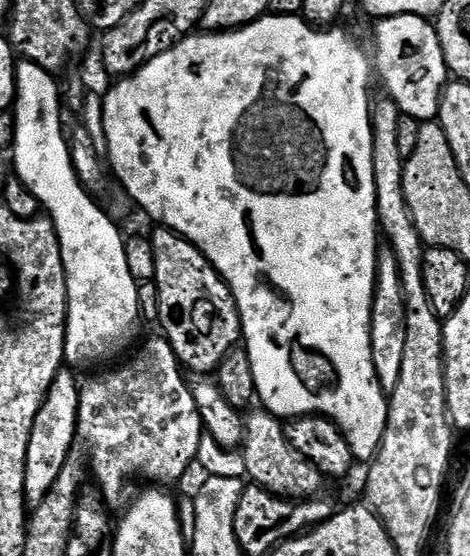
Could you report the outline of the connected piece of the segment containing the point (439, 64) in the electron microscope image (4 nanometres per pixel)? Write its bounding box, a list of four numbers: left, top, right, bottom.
[373,16,451,122]

